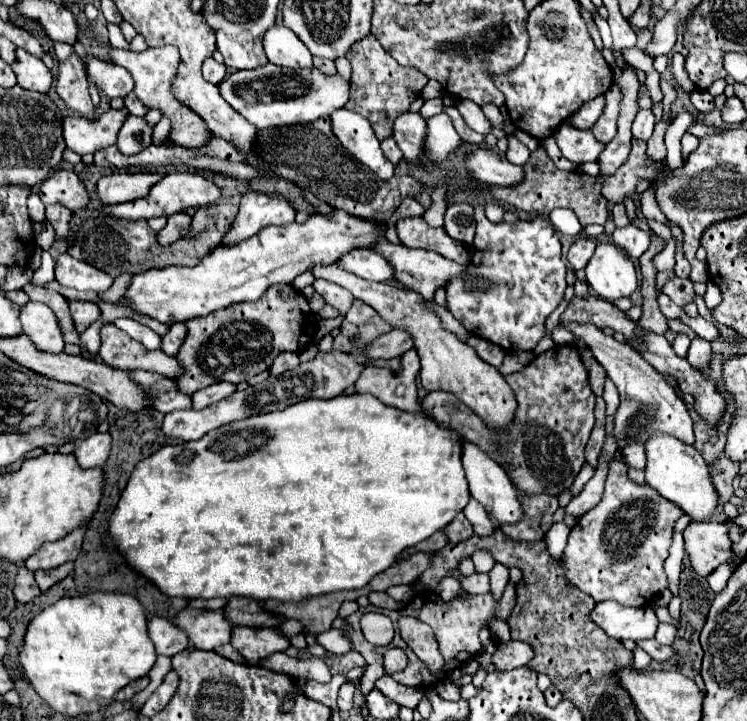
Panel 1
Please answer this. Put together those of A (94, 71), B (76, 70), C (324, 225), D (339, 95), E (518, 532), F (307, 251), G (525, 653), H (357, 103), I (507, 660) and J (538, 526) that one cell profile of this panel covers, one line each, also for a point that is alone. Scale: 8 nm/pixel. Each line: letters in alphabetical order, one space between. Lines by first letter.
A
B
C F
D
E J
G I
H

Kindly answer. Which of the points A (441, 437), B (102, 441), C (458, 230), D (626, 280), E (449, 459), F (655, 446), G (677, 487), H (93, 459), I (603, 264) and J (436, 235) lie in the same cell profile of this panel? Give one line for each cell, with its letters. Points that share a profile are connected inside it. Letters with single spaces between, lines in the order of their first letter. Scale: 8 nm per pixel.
A E
B H
C
D I
F G
J

